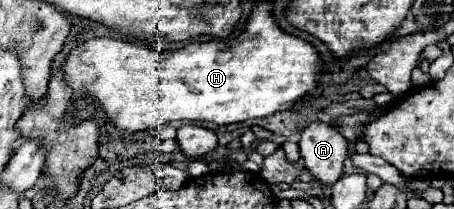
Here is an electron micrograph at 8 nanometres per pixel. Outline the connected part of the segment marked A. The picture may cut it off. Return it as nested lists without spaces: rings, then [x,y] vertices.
[[[311,122],[299,140],[303,166],[311,176],[331,186],[343,176],[343,162],[347,160],[347,140],[337,130],[323,122]]]

